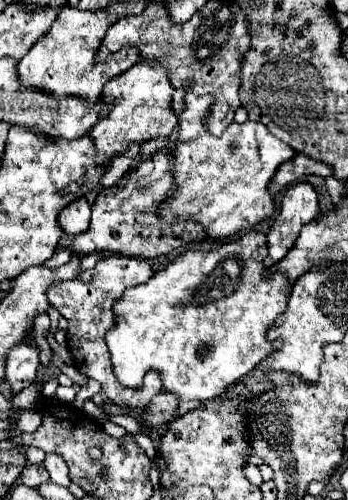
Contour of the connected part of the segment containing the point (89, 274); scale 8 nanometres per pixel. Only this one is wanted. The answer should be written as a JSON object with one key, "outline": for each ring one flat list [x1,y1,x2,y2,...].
{"outline":[[111,255,101,259,93,269,85,271,83,279,73,279,71,283,61,283,59,287,51,287,51,303,59,309,61,315,67,317,69,329,67,329,67,349,73,357,73,365,85,375,101,383,103,395,117,405,133,407,133,409,145,409,155,395,163,391,161,385,161,375,159,371,149,371,143,377,143,385,133,389,133,387,123,387,111,365,111,355,105,343,105,333,115,325,115,313,113,305,123,297,123,291,135,285,143,285,151,279,153,269,145,259,135,259,135,257,121,257,121,255]]}

